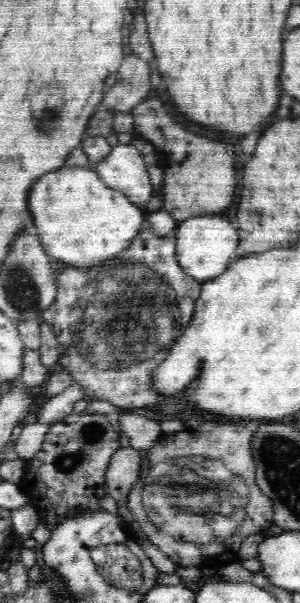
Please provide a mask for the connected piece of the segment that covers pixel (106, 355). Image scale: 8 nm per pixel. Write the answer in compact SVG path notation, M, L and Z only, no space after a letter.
M145 227L133 242L129 244L129 248L121 251L119 256L113 256L111 260L103 260L103 264L88 267L87 270L77 270L77 268L67 268L56 274L57 280L57 295L53 304L49 309L43 310L40 314L40 321L45 321L51 324L57 341L67 348L67 354L59 359L60 368L67 369L71 372L73 382L85 385L87 398L97 398L97 401L106 401L113 404L117 408L123 410L133 410L141 408L153 408L157 404L163 403L165 396L153 390L151 376L154 375L155 369L161 364L162 360L170 351L170 347L183 335L185 328L189 326L189 321L192 319L195 304L201 294L201 282L187 275L179 263L176 262L176 231L171 231L168 235L157 236L148 227Z

